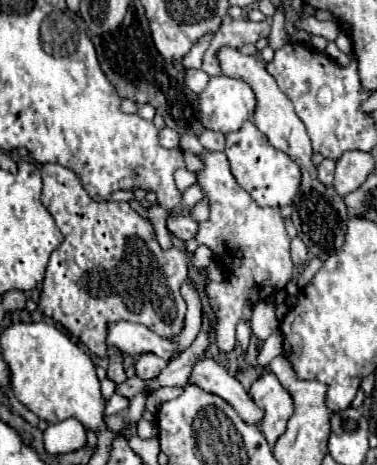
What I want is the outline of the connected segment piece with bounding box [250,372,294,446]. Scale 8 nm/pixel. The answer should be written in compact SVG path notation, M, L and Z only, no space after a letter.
M266 372L252 384L250 396L266 414L260 430L268 444L274 446L276 440L286 432L286 424L294 412L294 400L272 372Z

